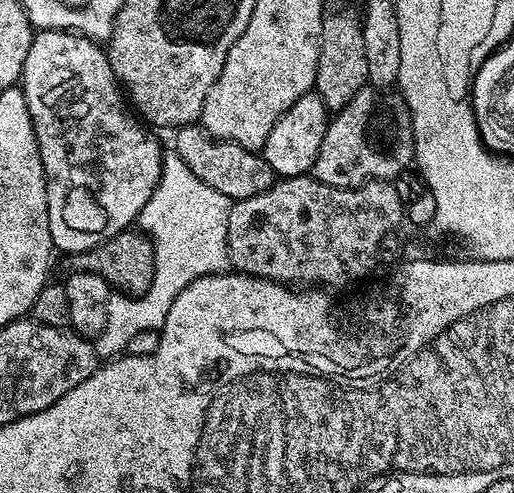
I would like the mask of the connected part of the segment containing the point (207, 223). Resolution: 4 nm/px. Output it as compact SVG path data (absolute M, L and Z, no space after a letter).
M175 148L164 149L160 182L138 218L139 228L152 242L154 279L145 293L139 295L113 292L106 327L94 337L97 358L119 357L125 350L132 355L153 353L160 342L157 331L164 328L166 315L170 315L170 307L174 307L174 299L178 299L178 295L182 295L182 291L199 277L223 273L229 268L229 208L228 197L203 182L179 157Z

